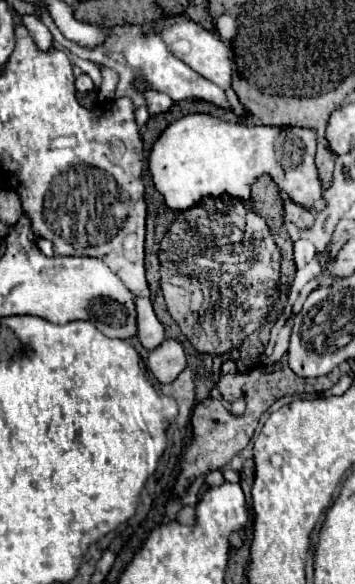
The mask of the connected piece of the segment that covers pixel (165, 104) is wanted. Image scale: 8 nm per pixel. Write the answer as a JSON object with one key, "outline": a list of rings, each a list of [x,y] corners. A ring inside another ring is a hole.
{"outline":[[[143,86],[143,94],[145,94],[147,102],[149,102],[147,108],[149,108],[151,114],[163,114],[163,112],[167,112],[167,110],[173,106],[173,100],[171,100],[167,94],[153,92],[153,90],[149,90],[149,88],[145,88],[145,86]]]}

